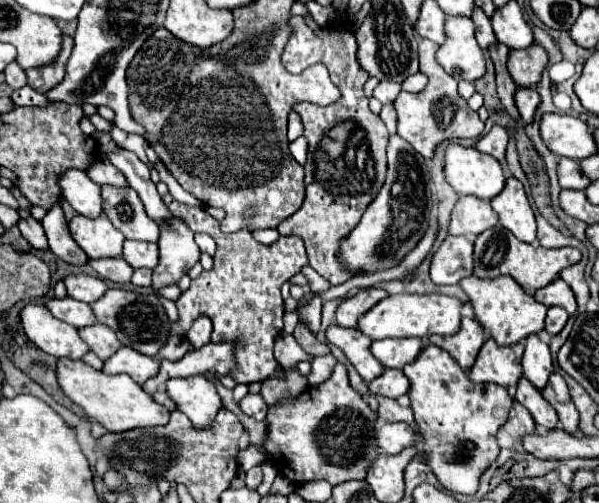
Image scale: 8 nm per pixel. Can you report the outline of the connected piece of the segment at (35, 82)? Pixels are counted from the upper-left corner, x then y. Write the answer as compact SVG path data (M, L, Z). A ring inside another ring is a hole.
M70 36L62 38L62 52L58 56L58 60L54 60L54 64L46 64L46 68L30 68L26 70L28 76L28 84L46 94L50 88L54 88L56 84L62 82L64 74L66 74L66 60L70 58L70 52L74 48L74 40Z

